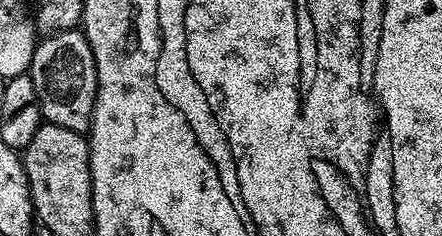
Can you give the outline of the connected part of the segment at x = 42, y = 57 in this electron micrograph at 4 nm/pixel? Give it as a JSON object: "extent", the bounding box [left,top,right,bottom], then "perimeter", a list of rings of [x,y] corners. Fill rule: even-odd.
{"extent":[29,28,97,134],"perimeter":[[[73,28],[44,36],[33,51],[29,76],[46,124],[69,127],[69,131],[82,134],[90,130],[97,95],[97,67],[82,31]]]}

